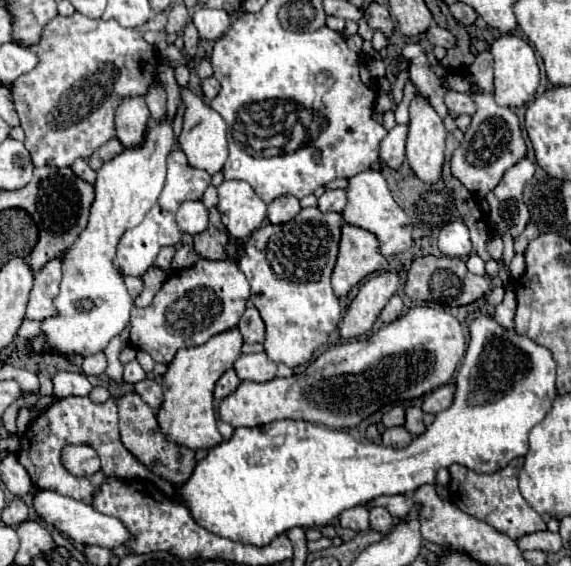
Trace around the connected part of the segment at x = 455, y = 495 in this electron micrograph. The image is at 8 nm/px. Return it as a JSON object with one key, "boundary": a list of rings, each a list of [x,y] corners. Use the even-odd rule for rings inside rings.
{"boundary":[[[516,458],[512,460],[504,470],[498,470],[494,474],[476,474],[464,466],[450,466],[450,502],[456,504],[466,514],[490,524],[502,534],[508,534],[512,540],[518,540],[520,536],[534,534],[546,530],[546,524],[542,522],[540,514],[530,508],[530,504],[522,498],[518,490],[518,468],[522,468],[524,460]]]}

